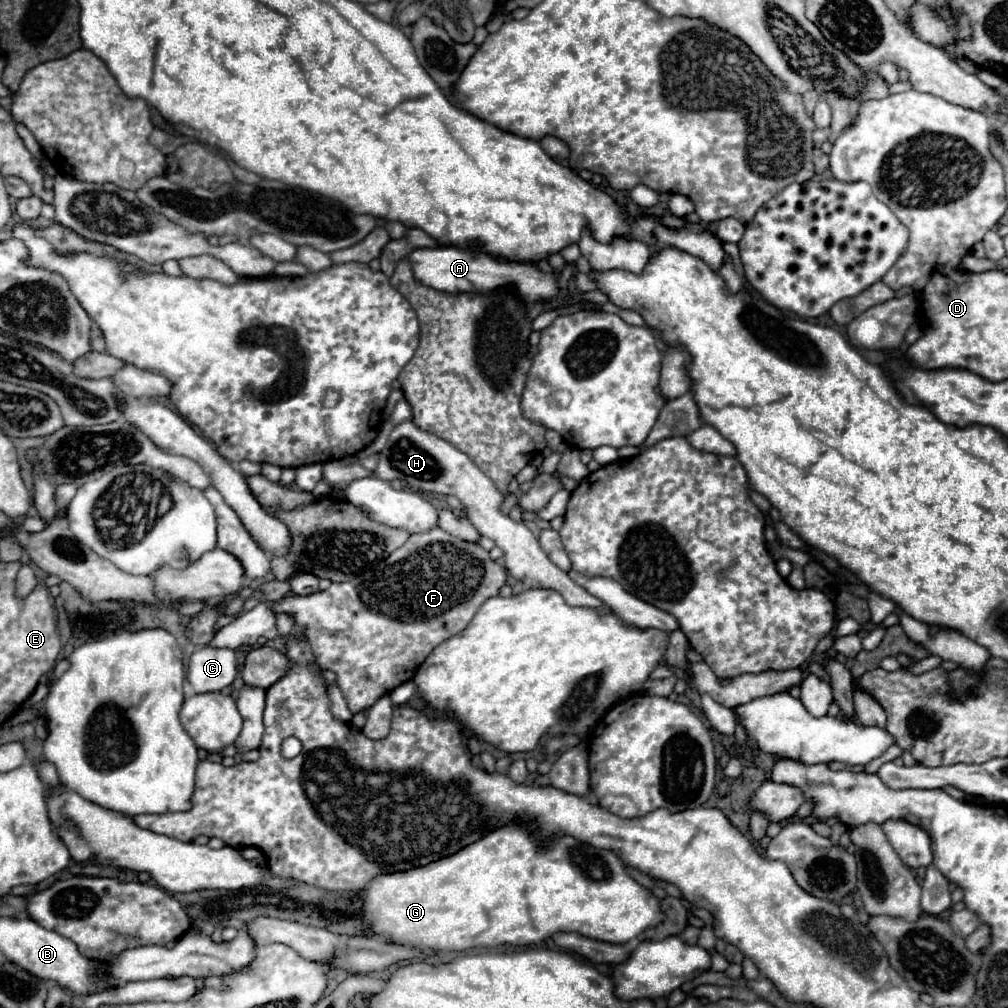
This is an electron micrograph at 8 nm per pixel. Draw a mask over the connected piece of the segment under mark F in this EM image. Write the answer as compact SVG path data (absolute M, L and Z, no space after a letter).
M431 528L421 534L411 534L409 540L395 550L391 562L387 562L387 572L377 572L371 578L355 578L351 582L335 582L325 592L279 600L279 612L291 614L305 630L305 638L315 652L317 664L323 670L333 670L337 674L337 684L349 710L355 714L367 710L381 696L411 680L431 650L459 634L471 622L479 606L487 598L499 594L505 580L505 568L493 562L489 552L479 544L459 540L441 528Z

